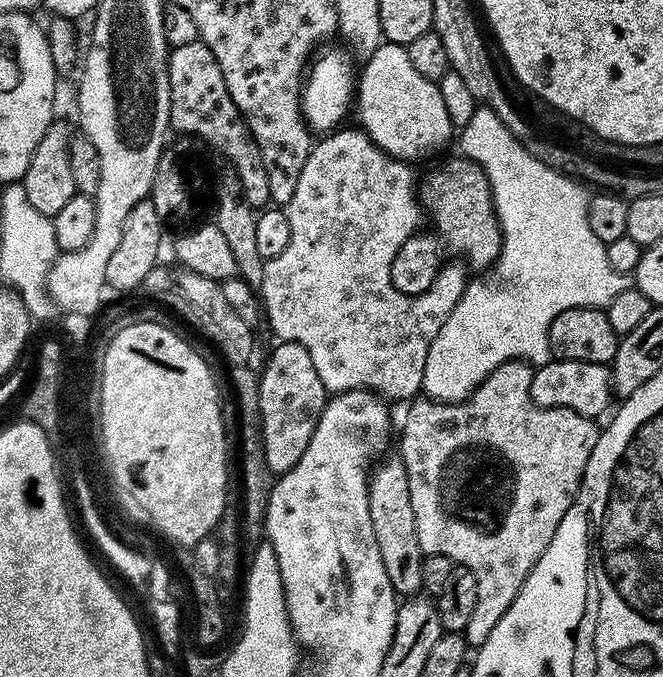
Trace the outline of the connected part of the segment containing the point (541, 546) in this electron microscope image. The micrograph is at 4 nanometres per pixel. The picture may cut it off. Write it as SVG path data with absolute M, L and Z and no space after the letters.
M508 360L498 365L464 400L445 402L431 398L413 399L407 405L409 408L404 416L404 425L401 428L399 425L398 428L398 436L400 432L398 455L406 466L406 478L410 482L410 506L414 506L414 526L418 526L420 551L429 556L450 558L453 564L461 564L474 570L474 578L478 578L478 603L474 606L474 615L471 616L470 622L466 622L462 633L464 639L472 646L482 645L486 642L486 638L490 638L490 630L498 626L502 614L506 614L506 610L520 593L520 587L528 577L528 572L546 550L546 546L550 546L554 538L554 530L558 530L566 510L570 510L570 506L576 500L580 483L584 480L586 462L590 462L590 454L601 433L601 429L596 428L597 421L591 416L583 416L569 408L543 408L534 403L530 394L533 371L533 365L527 360Z

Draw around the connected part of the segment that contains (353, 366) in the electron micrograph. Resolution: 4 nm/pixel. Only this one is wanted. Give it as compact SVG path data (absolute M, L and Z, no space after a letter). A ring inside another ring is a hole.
M359 127L343 128L327 133L321 139L324 141L321 144L319 141L308 153L306 166L302 166L302 174L298 178L298 190L294 190L294 198L286 206L290 218L290 246L286 246L286 250L282 250L282 254L278 254L278 258L267 261L264 266L262 286L258 290L262 297L262 312L266 317L266 324L268 320L269 326L272 327L277 341L293 340L306 346L306 350L310 350L310 359L314 361L314 366L318 370L318 378L322 378L325 389L329 393L335 394L349 392L355 388L366 388L389 401L404 400L403 402L408 402L421 391L426 370L426 354L430 354L430 346L434 342L434 338L438 338L438 330L442 330L446 318L450 318L454 306L458 306L458 302L462 298L466 287L465 265L460 262L445 263L444 267L440 269L439 275L436 276L435 285L417 296L402 294L393 286L392 263L396 257L396 251L400 245L408 241L409 236L415 235L421 227L422 205L418 199L418 180L412 177L412 172L408 169L411 167L405 161L385 154L382 149L372 143L371 138Z

